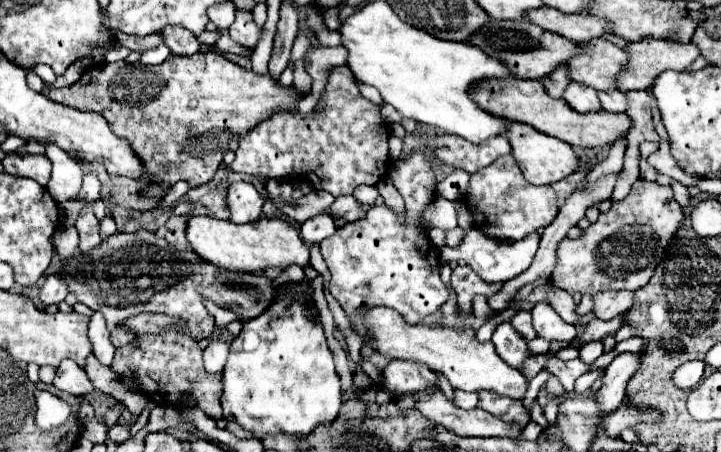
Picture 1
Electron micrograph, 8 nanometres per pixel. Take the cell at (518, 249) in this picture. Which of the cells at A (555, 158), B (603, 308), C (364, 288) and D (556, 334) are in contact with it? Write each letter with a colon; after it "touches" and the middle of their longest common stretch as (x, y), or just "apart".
A: apart
B: apart
C: touches (438, 254)
D: apart

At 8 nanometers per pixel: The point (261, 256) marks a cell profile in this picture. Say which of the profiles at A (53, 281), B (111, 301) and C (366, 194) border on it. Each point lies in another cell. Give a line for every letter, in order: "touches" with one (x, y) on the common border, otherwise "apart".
A: apart
B: touches (215, 265)
C: apart

